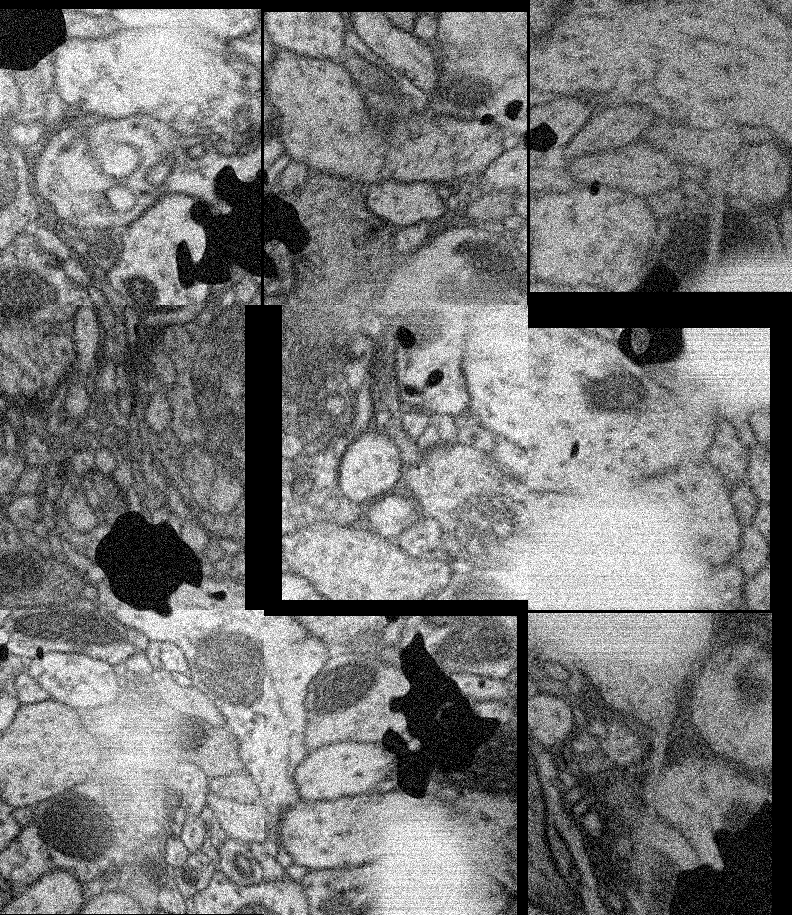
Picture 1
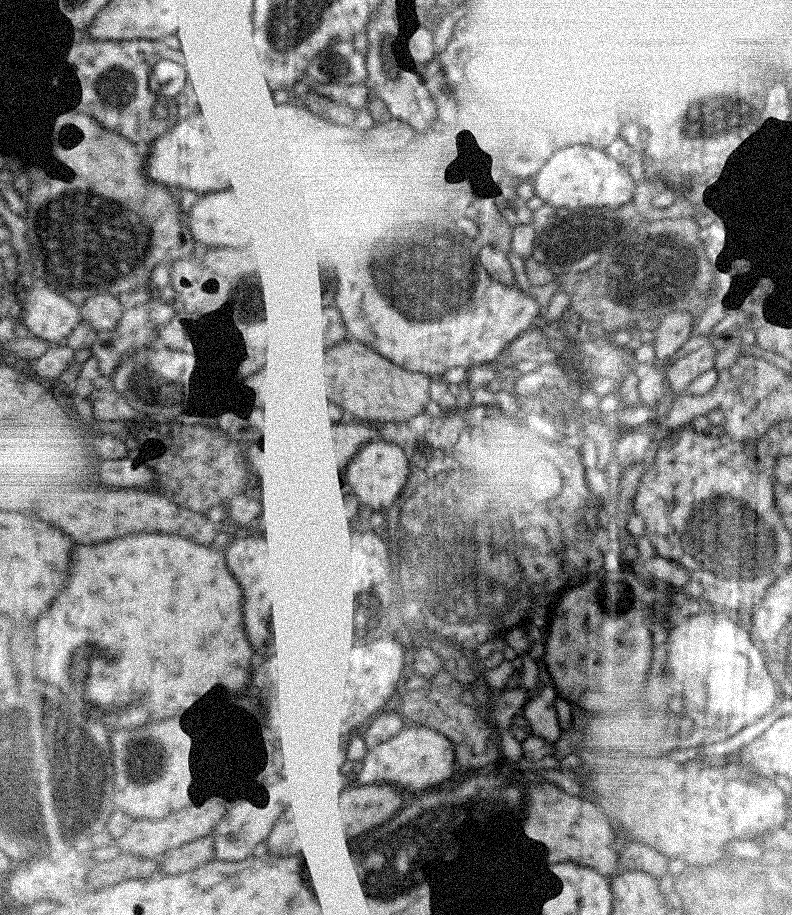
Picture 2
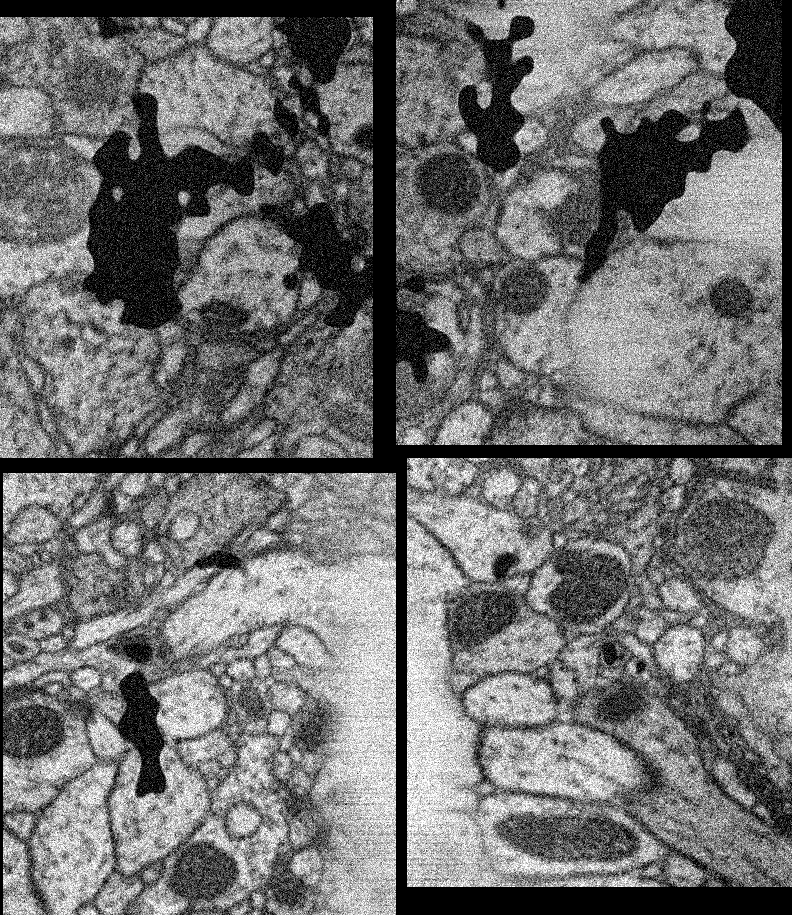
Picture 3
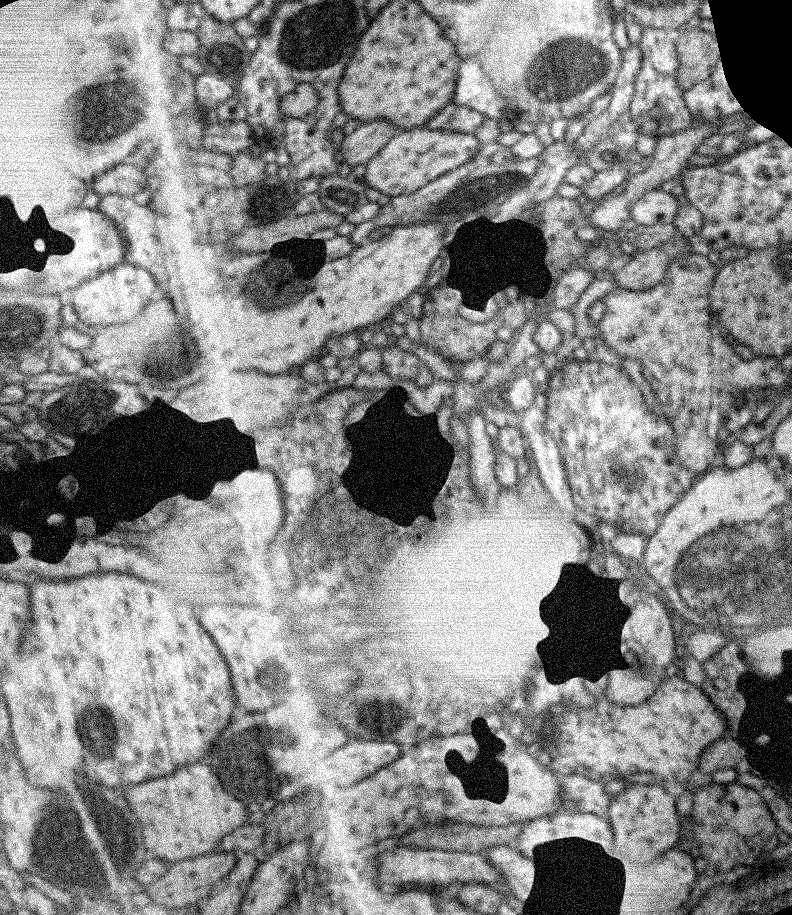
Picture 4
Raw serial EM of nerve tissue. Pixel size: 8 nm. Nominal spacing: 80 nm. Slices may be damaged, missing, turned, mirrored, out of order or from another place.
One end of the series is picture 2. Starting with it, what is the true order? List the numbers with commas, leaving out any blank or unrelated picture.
2, 1, 4, 3

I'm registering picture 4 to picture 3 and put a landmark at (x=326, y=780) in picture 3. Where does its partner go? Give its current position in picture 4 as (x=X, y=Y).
(x=233, y=167)

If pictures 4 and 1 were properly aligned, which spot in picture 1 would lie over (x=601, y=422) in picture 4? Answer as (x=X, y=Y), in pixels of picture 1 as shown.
(x=16, y=337)

